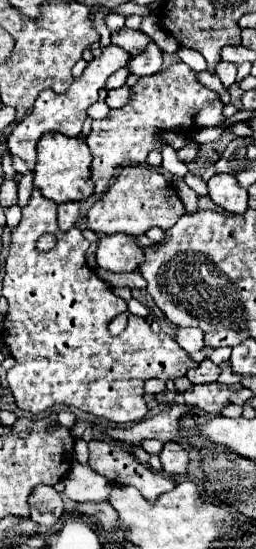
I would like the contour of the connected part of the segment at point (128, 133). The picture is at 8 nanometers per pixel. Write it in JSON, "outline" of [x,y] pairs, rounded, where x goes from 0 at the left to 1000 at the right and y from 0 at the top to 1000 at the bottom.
{"outline":[[[684,115],[629,133],[551,140],[551,148],[520,155],[512,162],[520,180],[488,195],[441,199],[418,217],[363,220],[363,239],[332,253],[363,282],[348,326],[371,333],[371,344],[355,359],[402,355],[449,304],[559,297],[582,275],[621,271],[645,260],[629,250],[605,246],[621,235],[738,239],[777,231],[855,231],[879,220],[879,213],[855,206],[848,169],[785,155],[762,155],[738,169],[730,144],[770,144],[770,140],[762,129],[723,115]]]}

